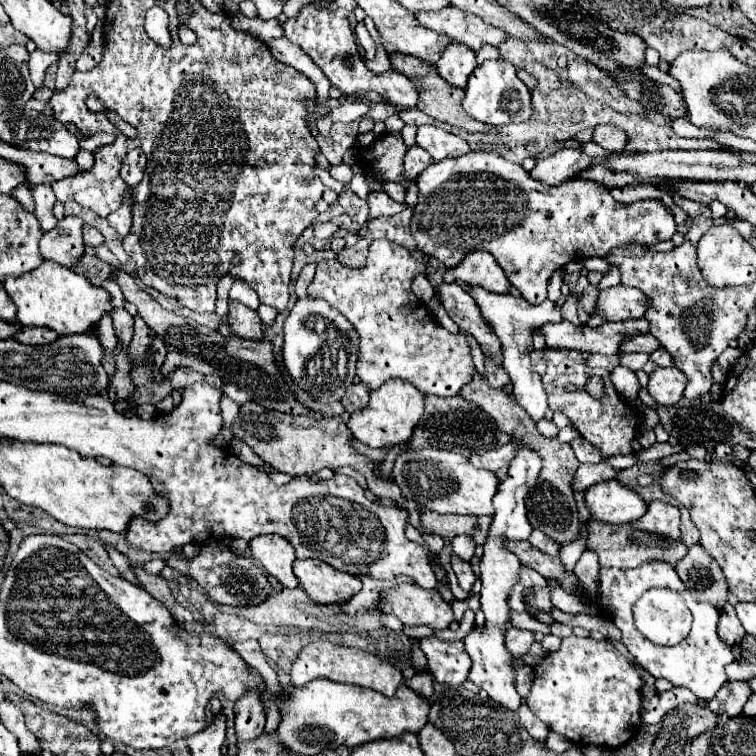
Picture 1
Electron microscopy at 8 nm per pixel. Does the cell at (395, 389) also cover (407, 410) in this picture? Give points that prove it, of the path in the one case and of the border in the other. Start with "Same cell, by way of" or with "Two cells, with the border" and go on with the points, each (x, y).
Same cell, by way of (406, 410)

